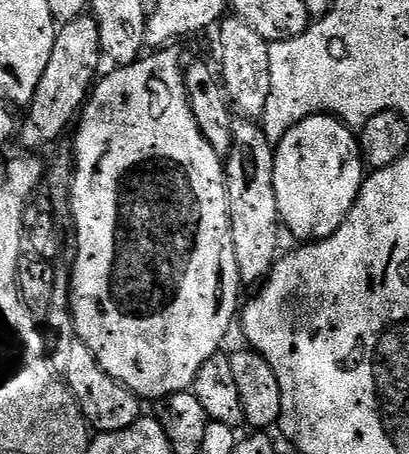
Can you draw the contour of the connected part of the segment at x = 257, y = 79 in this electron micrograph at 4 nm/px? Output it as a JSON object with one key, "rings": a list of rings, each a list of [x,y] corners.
{"rings":[[[228,16],[219,23],[220,66],[218,74],[228,93],[233,111],[244,120],[260,120],[264,117],[266,100],[270,96],[270,48],[268,41],[254,32],[235,16]]]}

